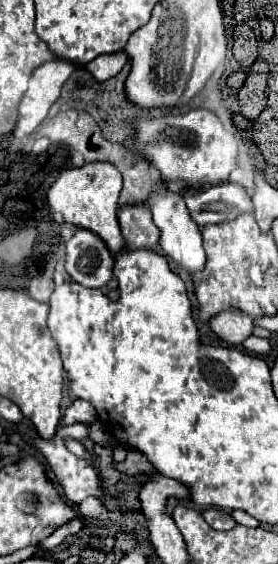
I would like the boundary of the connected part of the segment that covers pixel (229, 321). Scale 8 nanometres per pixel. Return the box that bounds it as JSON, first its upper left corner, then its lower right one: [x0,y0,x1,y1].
[209,309,253,345]

